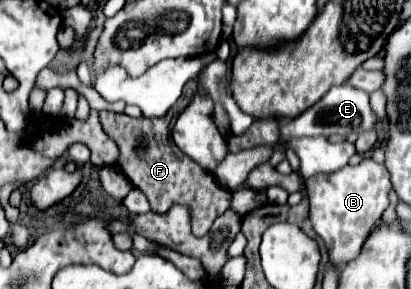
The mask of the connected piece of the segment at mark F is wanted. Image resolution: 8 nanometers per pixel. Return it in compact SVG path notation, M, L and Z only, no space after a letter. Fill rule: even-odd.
M171 109L163 117L139 117L133 119L125 113L101 111L99 119L103 131L109 139L113 139L119 147L117 167L119 171L131 179L131 183L145 193L151 210L156 213L165 213L175 203L185 203L191 207L192 233L201 237L209 232L215 219L230 207L231 191L221 187L209 171L205 171L199 163L189 159L179 147L173 143L171 127L175 121L177 109Z

